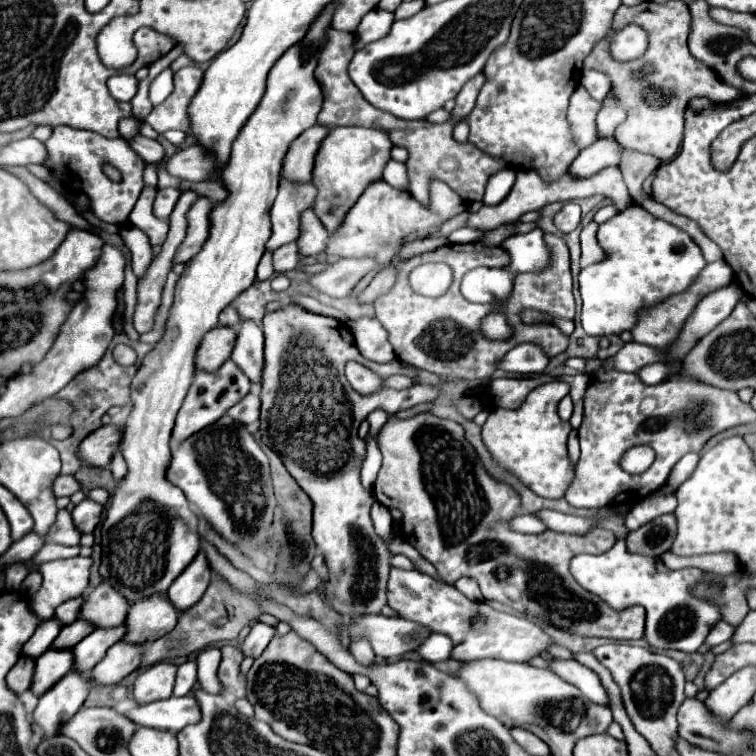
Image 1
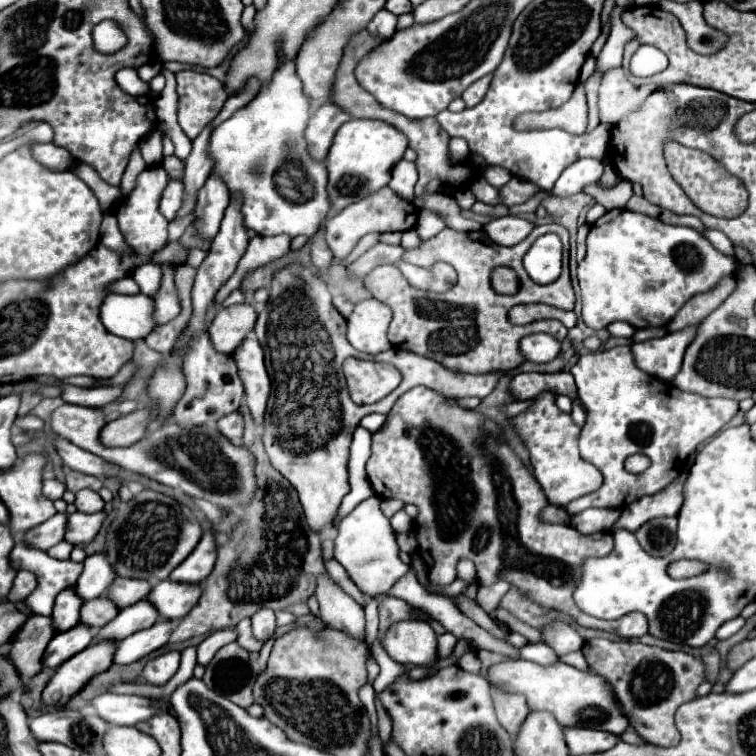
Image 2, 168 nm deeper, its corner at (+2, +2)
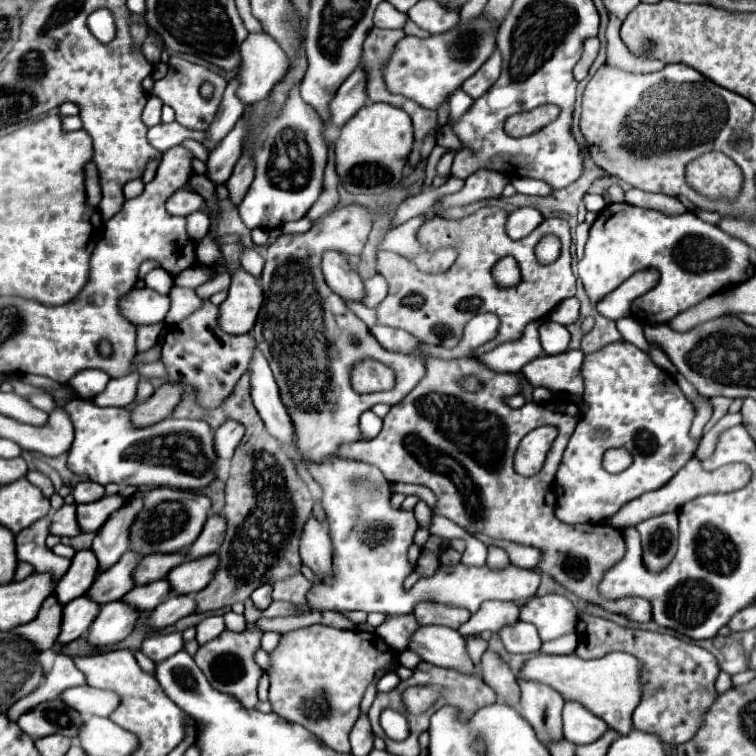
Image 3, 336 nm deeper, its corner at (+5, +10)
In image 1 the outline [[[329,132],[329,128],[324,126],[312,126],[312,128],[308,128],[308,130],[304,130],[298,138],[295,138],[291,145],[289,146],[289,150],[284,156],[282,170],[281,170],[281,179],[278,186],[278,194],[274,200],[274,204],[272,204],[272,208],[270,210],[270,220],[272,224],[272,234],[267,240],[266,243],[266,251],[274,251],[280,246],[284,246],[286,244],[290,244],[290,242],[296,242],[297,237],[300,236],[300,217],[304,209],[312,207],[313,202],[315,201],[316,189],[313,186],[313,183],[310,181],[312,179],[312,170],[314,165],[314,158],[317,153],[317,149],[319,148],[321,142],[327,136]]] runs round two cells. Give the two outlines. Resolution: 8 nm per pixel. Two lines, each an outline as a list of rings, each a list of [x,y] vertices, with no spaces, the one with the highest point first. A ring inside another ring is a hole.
[[[312,126],[295,138],[284,156],[281,179],[296,183],[307,183],[312,179],[314,158],[329,128]]]
[[[280,179],[278,194],[270,210],[272,234],[266,251],[296,242],[300,236],[300,217],[304,209],[312,207],[316,189],[311,181],[296,183]]]

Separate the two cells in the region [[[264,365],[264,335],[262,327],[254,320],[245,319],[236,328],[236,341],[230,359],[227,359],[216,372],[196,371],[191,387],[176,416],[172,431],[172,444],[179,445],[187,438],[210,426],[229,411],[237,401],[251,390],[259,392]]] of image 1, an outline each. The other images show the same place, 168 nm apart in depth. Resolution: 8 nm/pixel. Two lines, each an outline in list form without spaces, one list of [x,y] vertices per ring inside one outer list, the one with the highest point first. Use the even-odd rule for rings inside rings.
[[[245,319],[237,326],[230,360],[251,380],[251,390],[259,392],[264,365],[264,335],[262,327],[255,324],[254,320]]]
[[[227,359],[216,372],[196,371],[191,387],[187,391],[184,402],[176,416],[172,431],[172,444],[179,445],[187,441],[187,438],[200,432],[202,428],[210,426],[229,411],[237,401],[248,394],[253,385],[247,375],[233,360]]]

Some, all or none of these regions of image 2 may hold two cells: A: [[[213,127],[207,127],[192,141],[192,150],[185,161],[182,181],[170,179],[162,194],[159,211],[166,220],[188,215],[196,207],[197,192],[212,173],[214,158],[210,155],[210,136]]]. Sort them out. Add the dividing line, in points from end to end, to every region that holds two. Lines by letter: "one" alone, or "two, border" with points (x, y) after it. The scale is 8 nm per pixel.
A: two, border (182, 180), (185, 198), (183, 206), (176, 213), (177, 216)

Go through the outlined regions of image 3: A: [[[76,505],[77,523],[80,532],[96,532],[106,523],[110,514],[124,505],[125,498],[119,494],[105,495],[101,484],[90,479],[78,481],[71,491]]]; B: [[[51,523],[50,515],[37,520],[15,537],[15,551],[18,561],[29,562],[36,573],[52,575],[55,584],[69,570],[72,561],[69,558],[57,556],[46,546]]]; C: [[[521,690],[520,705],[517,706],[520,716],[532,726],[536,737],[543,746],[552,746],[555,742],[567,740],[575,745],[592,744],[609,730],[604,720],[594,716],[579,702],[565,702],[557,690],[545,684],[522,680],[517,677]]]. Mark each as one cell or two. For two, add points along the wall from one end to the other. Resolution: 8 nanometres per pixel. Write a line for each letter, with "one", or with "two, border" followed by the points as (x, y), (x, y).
A: two, border (104, 494), (93, 501), (77, 505)
B: one
C: two, border (565, 702), (560, 713), (562, 735), (565, 738)

